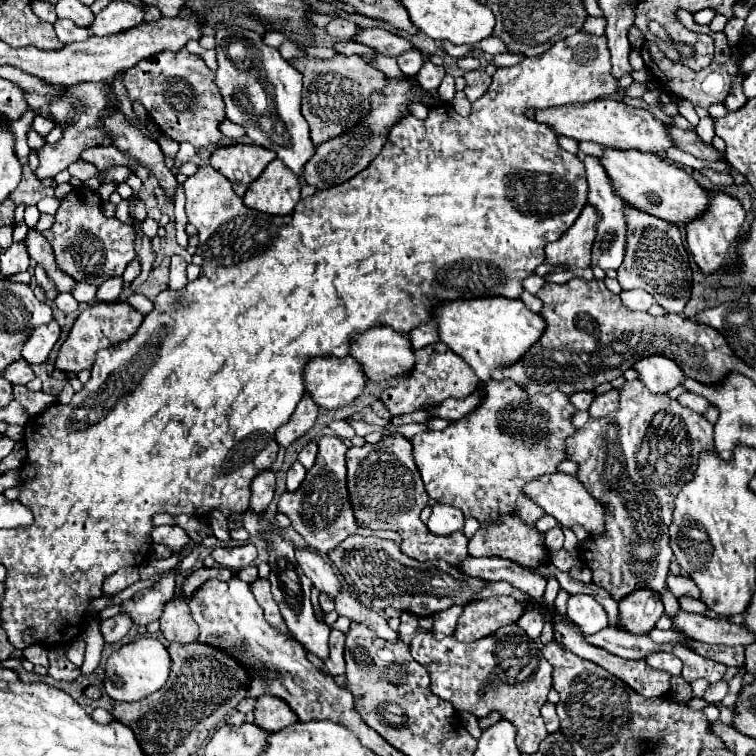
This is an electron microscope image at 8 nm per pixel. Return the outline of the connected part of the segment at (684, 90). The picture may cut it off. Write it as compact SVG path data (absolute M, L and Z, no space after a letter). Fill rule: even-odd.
M703 30L703 34L709 34L714 40L715 55L712 63L701 70L701 72L693 72L691 68L683 66L681 62L671 62L667 60L661 50L653 44L649 46L643 46L641 54L643 54L643 60L645 60L645 66L649 70L649 74L653 76L653 80L663 88L663 90L669 90L671 94L675 94L677 98L685 98L689 100L693 106L701 106L701 108L709 108L713 104L719 104L719 102L725 102L725 98L729 96L731 92L731 86L733 86L733 80L737 80L737 76L743 76L739 74L739 60L743 56L741 48L735 46L729 48L729 42L727 42L727 36L725 32L713 32L713 30ZM741 52L741 54L739 54Z

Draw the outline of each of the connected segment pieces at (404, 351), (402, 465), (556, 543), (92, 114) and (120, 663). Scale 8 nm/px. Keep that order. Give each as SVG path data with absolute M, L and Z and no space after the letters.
M371 328L369 332L363 332L351 340L351 352L355 360L361 362L365 376L373 382L393 382L403 378L415 368L415 356L413 346L407 336L401 336L399 332L393 332L393 328Z
M395 432L383 436L377 444L353 446L347 450L347 484L355 518L361 526L371 530L393 530L401 534L401 552L415 560L445 560L457 566L459 560L469 556L469 540L463 530L449 536L437 536L421 522L419 514L427 506L429 494L417 472L411 446L413 444L401 432Z
M559 526L553 528L553 530L549 530L549 532L545 534L545 548L547 548L549 552L557 552L557 550L563 548L563 532L561 532Z
M83 82L83 84L75 84L75 86L69 86L65 90L65 96L63 98L57 98L53 100L53 116L57 120L61 120L61 126L63 126L63 138L51 146L43 146L37 154L39 154L39 168L37 168L37 178L43 180L43 178L53 178L55 174L59 174L61 170L65 170L71 162L79 160L81 152L87 148L87 146L107 146L111 144L111 140L105 136L105 130L101 126L101 116L107 114L109 108L117 108L117 104L111 104L107 100L109 96L109 84L95 84L95 82Z
M137 636L133 642L121 646L105 666L105 692L117 702L135 702L157 692L169 678L171 656L161 640L153 636Z

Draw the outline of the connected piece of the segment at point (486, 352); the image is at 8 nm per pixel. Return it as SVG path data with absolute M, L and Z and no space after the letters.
M499 296L443 304L435 312L435 322L439 326L441 342L459 354L475 370L481 382L491 380L493 368L507 368L509 364L521 360L521 356L537 344L537 338L541 338L541 332L545 330L541 316L533 314L521 300L505 300Z

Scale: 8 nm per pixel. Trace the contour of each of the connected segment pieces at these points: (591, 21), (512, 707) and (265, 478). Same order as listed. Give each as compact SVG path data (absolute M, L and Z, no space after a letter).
M589 16L585 26L583 26L585 32L593 34L593 36L603 36L605 32L605 18L595 18L595 16Z
M419 630L415 634L415 638L411 640L411 654L419 664L423 664L429 670L433 694L441 696L443 700L449 700L457 708L457 712L467 710L467 712L471 712L479 718L487 716L493 710L503 712L503 718L517 726L517 748L519 748L519 752L521 754L533 754L533 752L537 752L539 742L547 738L547 730L545 730L545 724L541 720L539 708L547 702L547 694L553 686L553 676L551 676L553 666L539 654L539 650L537 652L531 650L533 648L531 640L527 640L529 656L525 656L525 658L515 658L515 656L505 658L503 646L507 644L507 640L509 640L509 636L499 638L499 636L493 634L493 636L485 636L481 640L465 644L465 642L459 642L455 636L449 636L445 640L437 640L431 630Z
M265 470L259 476L255 476L251 482L249 512L257 512L257 516L263 514L273 500L273 492L275 492L275 474L271 470Z

